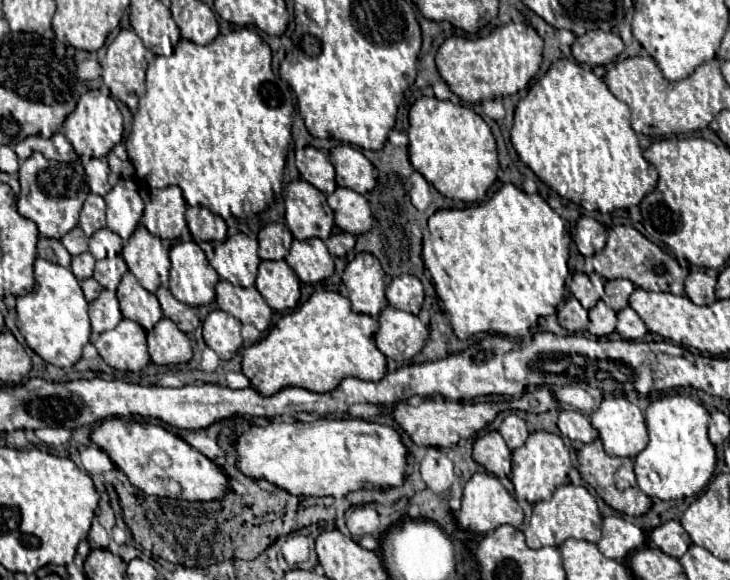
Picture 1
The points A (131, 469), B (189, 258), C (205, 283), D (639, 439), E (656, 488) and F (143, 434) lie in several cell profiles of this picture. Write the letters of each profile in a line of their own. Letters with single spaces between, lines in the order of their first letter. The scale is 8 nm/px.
A F
B C
D
E

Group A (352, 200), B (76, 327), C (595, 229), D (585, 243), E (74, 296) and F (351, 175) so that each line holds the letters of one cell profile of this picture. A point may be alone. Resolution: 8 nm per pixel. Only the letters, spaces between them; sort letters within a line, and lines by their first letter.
A
B E
C D
F

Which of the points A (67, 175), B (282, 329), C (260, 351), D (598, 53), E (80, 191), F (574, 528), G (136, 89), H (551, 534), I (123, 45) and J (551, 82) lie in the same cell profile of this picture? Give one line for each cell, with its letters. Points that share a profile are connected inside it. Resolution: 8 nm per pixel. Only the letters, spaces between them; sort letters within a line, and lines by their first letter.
A E
B C
D
F H
G I
J

